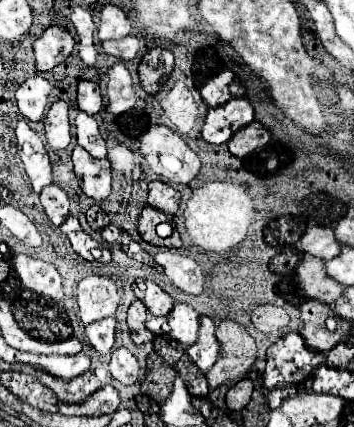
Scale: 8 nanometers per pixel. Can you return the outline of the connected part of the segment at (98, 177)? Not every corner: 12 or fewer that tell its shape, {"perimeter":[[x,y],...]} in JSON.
{"perimeter":[[73,148],[79,186],[93,200],[111,192],[109,160]]}

